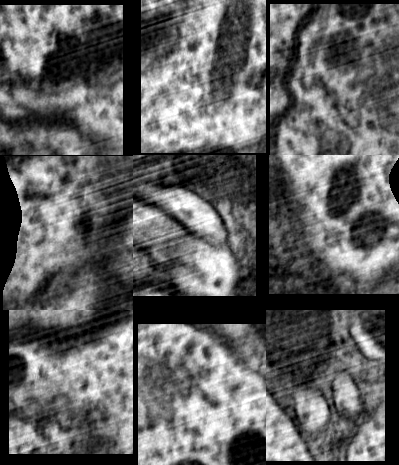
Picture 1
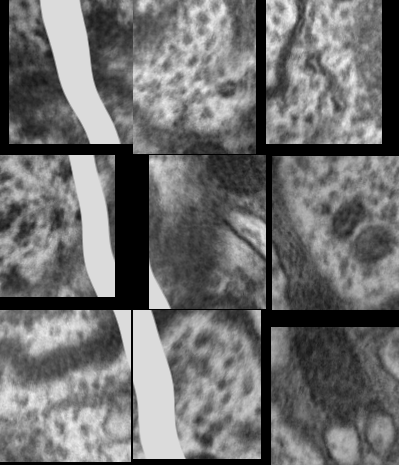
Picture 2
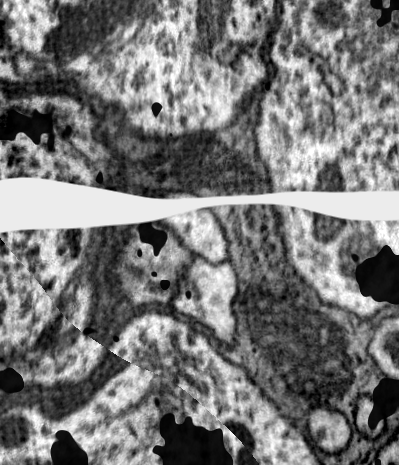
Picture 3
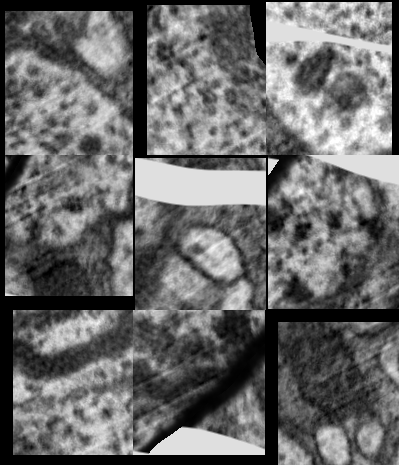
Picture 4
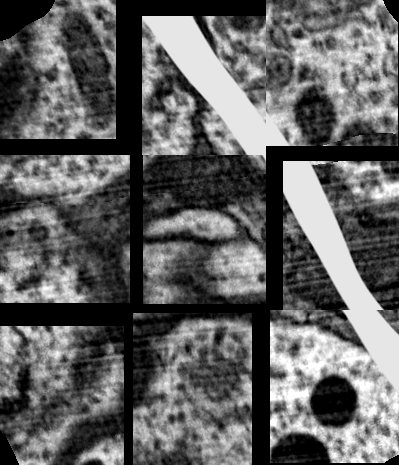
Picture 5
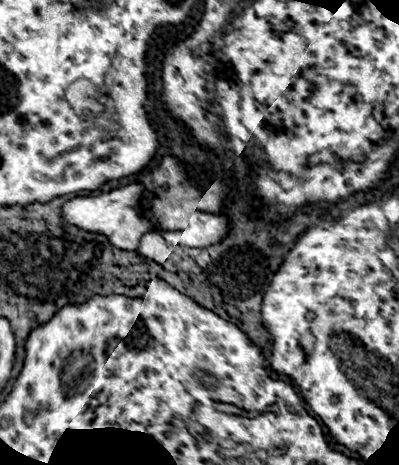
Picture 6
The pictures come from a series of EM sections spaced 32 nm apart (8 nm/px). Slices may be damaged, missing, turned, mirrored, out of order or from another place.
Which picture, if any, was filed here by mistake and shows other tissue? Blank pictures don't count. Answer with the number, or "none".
none

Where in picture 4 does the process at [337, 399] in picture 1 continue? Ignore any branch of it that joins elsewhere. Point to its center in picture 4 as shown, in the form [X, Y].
[370, 439]

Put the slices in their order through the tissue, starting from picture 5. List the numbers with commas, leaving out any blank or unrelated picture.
5, 1, 3, 6, 2, 4

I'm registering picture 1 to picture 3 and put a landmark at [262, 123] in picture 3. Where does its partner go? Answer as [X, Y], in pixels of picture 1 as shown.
[276, 146]

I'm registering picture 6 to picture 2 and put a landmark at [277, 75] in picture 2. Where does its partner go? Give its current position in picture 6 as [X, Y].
[283, 368]

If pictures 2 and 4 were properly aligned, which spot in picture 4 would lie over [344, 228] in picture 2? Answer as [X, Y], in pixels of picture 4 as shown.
[315, 76]

